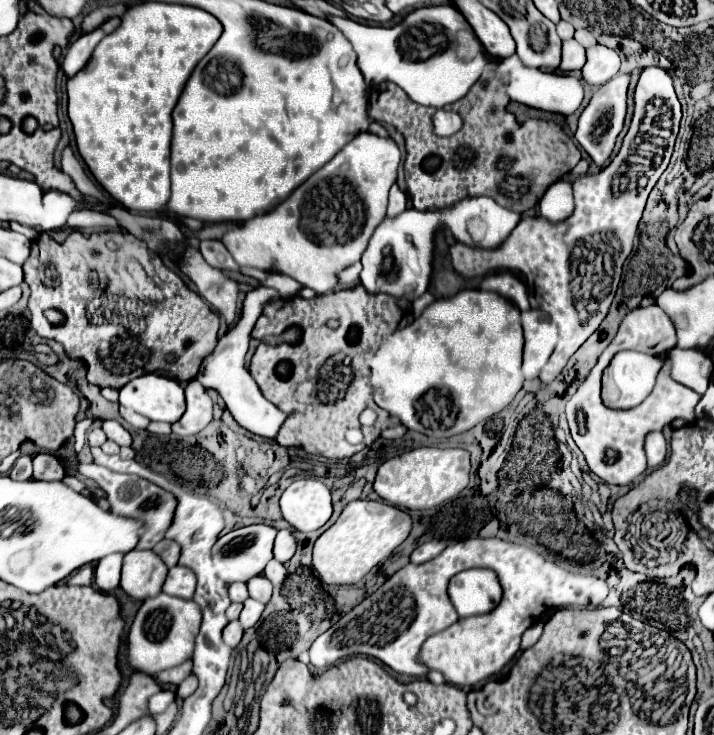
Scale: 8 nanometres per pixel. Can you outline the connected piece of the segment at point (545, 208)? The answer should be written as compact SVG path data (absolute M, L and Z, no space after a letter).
M560 180L552 184L546 194L542 196L538 204L540 216L544 216L550 222L560 222L566 220L574 210L574 200L572 200L572 184L566 180Z

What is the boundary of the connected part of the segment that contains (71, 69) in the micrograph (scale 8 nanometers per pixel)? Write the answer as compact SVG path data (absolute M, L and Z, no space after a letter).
M110 18L106 20L102 26L98 26L96 30L88 32L88 34L82 34L70 48L68 48L68 54L64 56L64 62L62 62L62 70L66 72L66 76L74 76L78 70L82 70L92 54L92 50L96 48L96 44L108 36L110 32L114 32L116 28L120 26L120 18Z

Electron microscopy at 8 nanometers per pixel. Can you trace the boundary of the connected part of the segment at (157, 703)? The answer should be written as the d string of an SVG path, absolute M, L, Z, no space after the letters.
M160 690L158 694L154 694L148 702L148 708L150 712L164 712L172 702L176 700L176 694L170 692L170 690Z

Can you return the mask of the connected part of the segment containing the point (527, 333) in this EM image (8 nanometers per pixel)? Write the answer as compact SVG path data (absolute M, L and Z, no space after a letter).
M544 310L522 312L524 328L524 364L522 372L526 380L538 378L542 366L548 362L558 342L558 328Z

